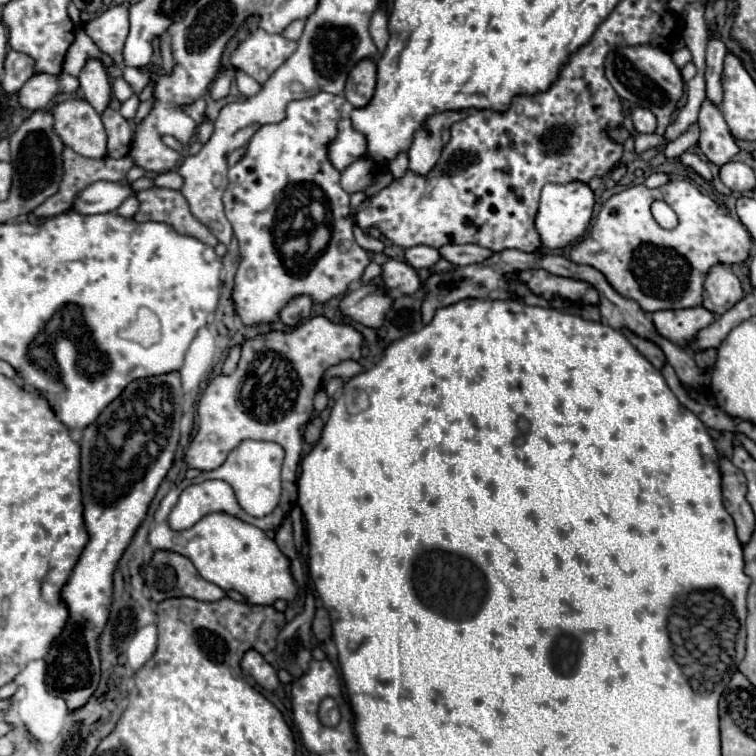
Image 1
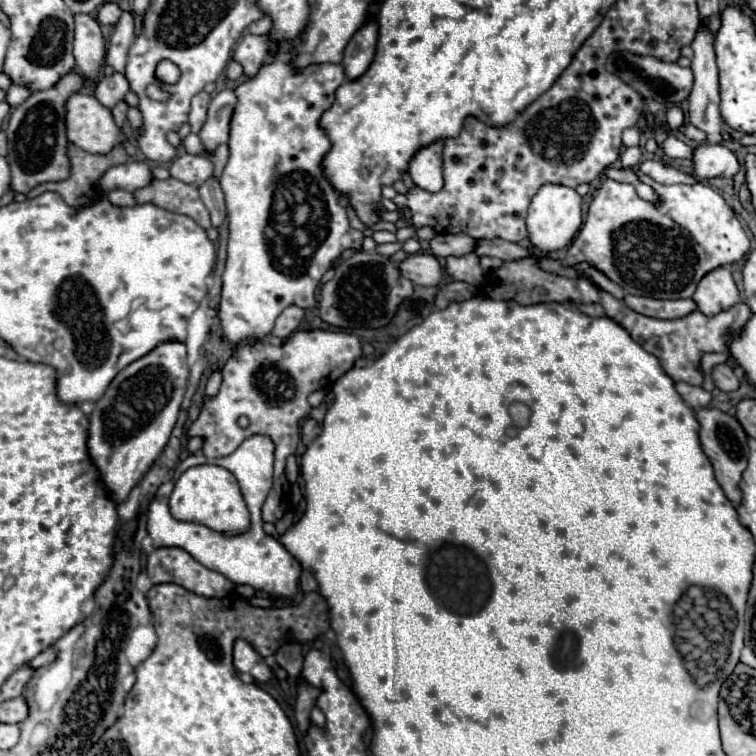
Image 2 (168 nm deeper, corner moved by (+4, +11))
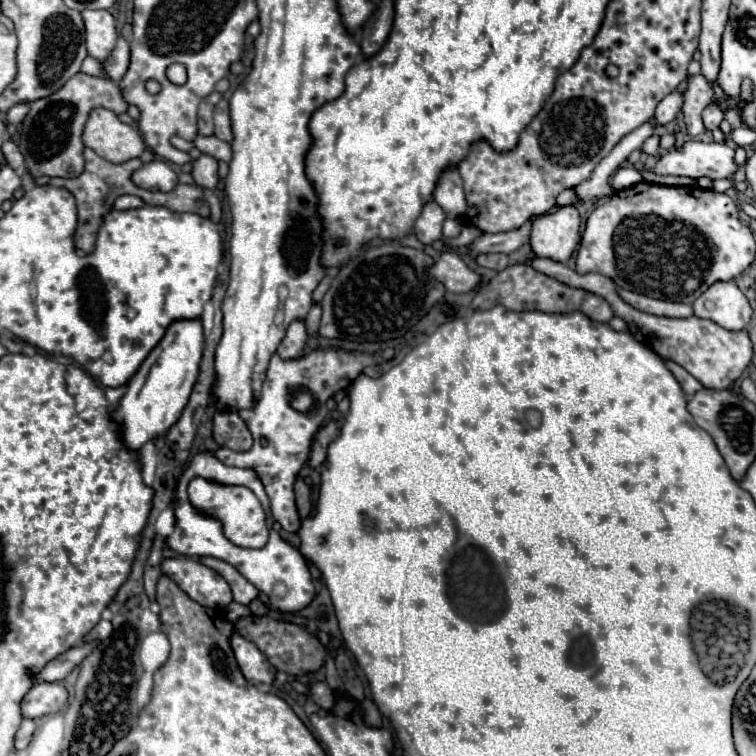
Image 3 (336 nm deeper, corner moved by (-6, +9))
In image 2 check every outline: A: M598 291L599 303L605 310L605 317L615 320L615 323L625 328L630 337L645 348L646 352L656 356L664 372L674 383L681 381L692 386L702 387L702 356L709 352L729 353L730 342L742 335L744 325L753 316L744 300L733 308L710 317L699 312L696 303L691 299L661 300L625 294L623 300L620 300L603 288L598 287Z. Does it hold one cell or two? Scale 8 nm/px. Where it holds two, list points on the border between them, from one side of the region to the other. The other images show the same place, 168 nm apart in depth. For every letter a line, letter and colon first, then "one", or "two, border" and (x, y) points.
A: two, border (622, 301), (639, 313), (666, 319), (681, 317), (696, 309)

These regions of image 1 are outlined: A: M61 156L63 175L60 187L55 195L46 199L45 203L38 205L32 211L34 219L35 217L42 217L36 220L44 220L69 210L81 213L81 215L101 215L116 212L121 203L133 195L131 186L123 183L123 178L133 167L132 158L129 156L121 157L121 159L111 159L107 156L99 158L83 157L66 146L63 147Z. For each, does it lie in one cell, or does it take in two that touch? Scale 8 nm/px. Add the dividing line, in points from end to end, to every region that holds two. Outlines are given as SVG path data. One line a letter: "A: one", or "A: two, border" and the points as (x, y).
A: two, border (122, 182), (109, 180), (92, 182), (72, 201), (71, 209)

